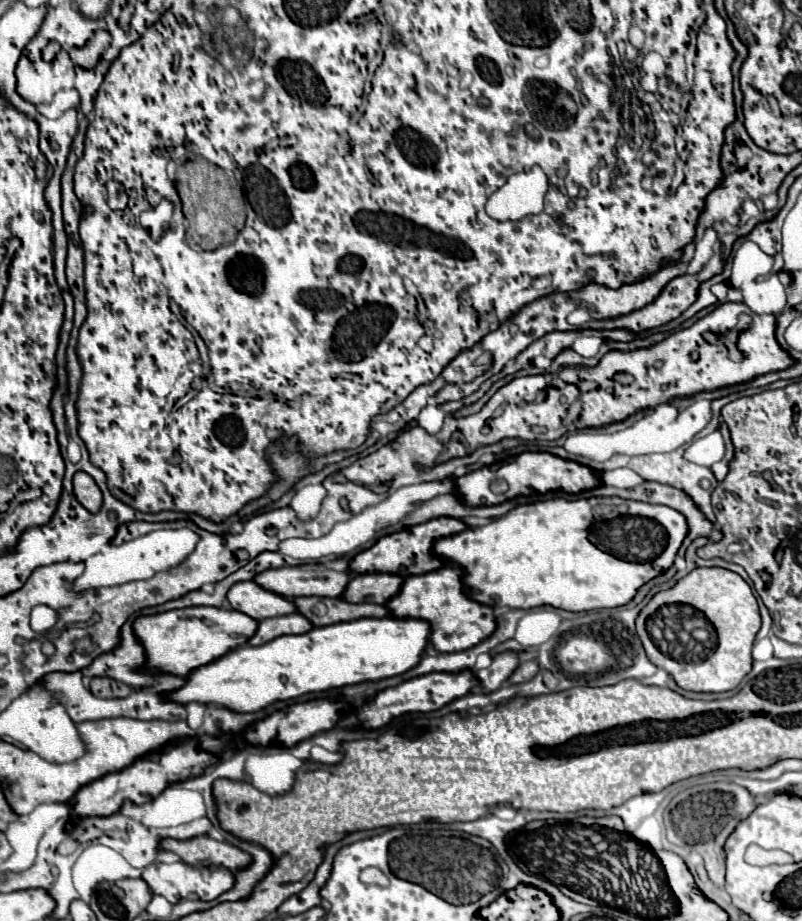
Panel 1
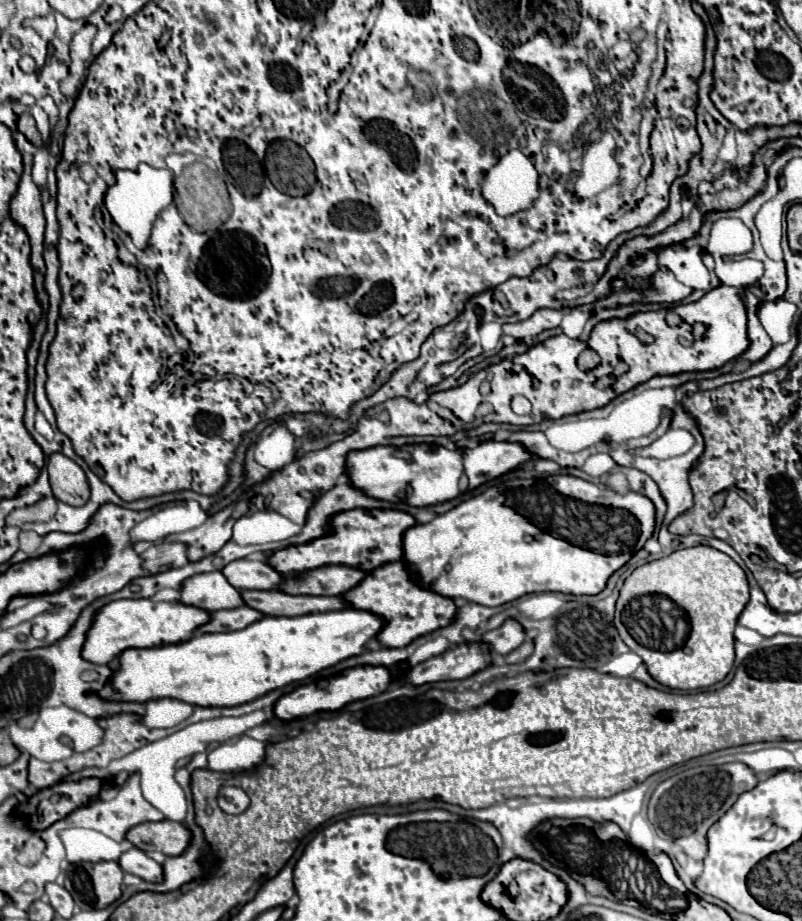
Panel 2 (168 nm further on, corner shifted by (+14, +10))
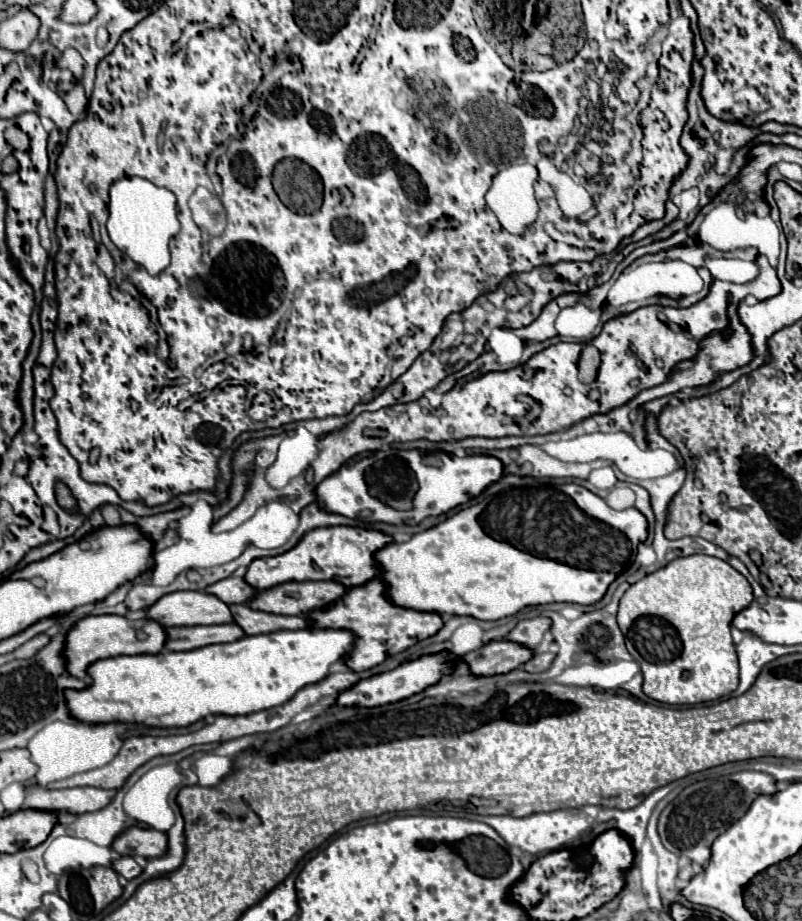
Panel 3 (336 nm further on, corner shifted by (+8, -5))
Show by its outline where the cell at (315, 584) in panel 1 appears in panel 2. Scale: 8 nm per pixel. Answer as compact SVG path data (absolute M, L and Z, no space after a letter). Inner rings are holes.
M234 560L220 570L226 580L236 590L268 590L278 588L284 580L272 566L266 562L250 562L250 560Z

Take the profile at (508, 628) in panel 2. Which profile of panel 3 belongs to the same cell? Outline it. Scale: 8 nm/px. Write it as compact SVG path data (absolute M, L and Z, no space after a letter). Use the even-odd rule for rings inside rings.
M546 617L524 619L508 633L506 639L512 643L522 643L522 647L530 647L530 651L536 651L548 629L550 629L550 619Z

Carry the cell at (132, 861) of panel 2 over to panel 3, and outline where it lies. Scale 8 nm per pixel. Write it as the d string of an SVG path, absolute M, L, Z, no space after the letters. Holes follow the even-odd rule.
M122 857L122 859L114 861L114 871L130 881L142 873L142 867L132 857Z

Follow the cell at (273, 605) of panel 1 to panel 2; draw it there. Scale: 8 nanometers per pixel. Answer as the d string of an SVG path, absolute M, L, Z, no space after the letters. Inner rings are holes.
M222 572L196 574L182 582L178 602L202 608L206 612L216 612L224 608L238 608L244 604L240 592L228 584Z

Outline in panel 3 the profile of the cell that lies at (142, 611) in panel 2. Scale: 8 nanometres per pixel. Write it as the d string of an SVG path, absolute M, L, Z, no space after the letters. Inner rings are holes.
M90 615L80 619L68 633L64 655L68 659L68 673L88 681L88 667L100 659L110 659L118 655L156 655L162 653L166 645L166 627L154 623L152 619L130 621L122 615Z

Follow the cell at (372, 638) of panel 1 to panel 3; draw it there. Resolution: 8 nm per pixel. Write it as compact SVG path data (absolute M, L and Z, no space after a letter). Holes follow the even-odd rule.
M344 629L274 631L242 637L234 643L200 647L194 651L162 651L158 655L112 657L88 667L92 683L82 691L66 691L70 713L84 723L144 723L148 727L186 727L208 715L250 715L290 701L302 687L330 675L330 667L354 649L354 633Z

